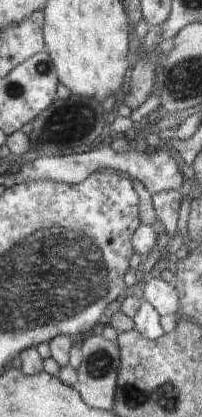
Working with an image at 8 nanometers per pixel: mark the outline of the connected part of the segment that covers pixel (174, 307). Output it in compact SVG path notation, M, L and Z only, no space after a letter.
M152 278L146 282L142 295L142 299L150 303L160 316L179 311L176 288L162 278Z

